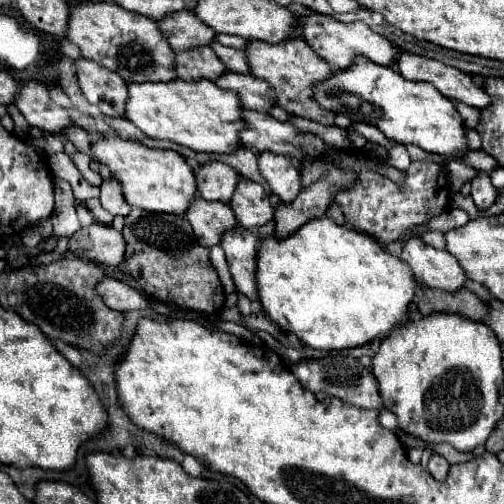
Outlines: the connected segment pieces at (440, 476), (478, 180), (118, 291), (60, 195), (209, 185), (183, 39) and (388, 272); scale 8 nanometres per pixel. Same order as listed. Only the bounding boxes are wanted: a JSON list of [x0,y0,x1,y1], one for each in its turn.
[[428,454,450,480],[470,172,498,212],[98,278,150,312],[54,178,80,236],[196,162,240,202],[158,12,216,52],[256,218,414,350]]

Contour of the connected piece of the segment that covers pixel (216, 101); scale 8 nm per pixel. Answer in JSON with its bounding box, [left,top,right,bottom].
[126,80,246,154]

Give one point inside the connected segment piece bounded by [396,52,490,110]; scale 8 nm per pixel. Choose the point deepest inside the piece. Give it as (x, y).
(454, 84)

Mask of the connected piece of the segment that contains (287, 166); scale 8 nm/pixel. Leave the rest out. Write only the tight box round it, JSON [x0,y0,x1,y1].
[260,152,302,204]

